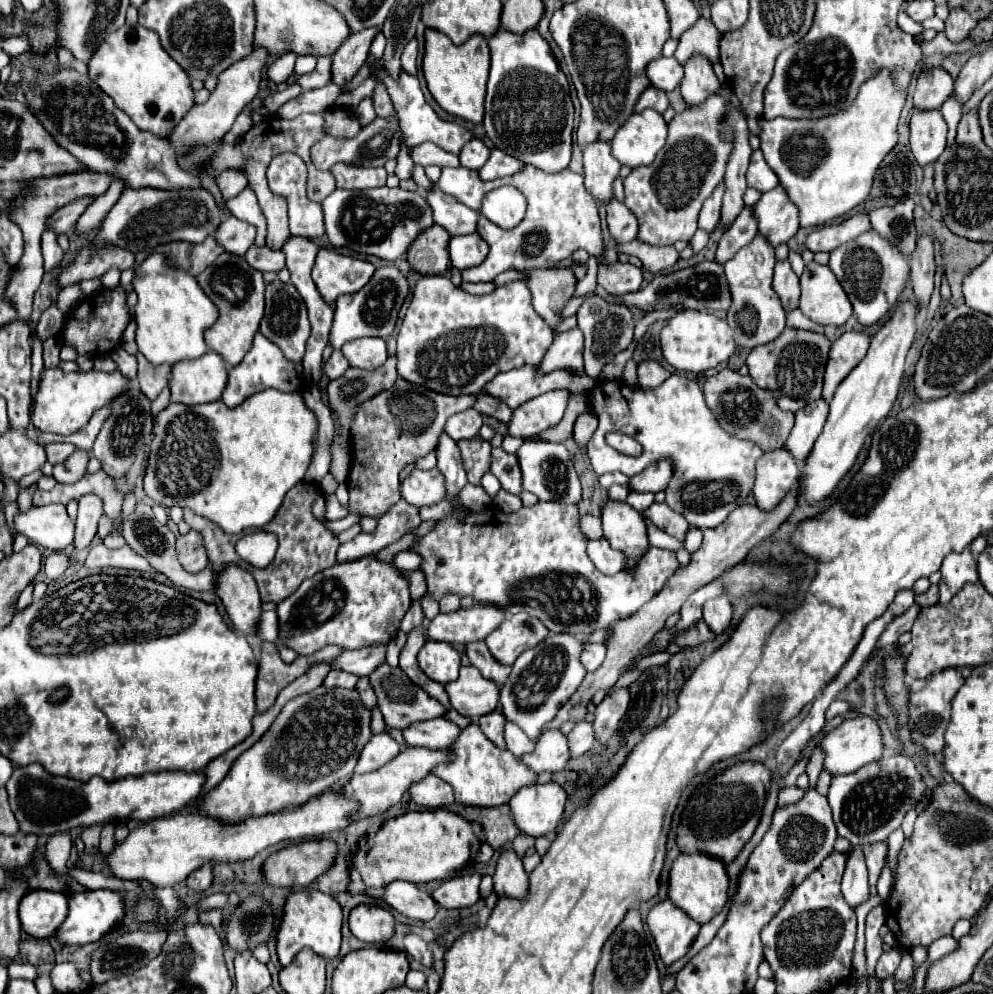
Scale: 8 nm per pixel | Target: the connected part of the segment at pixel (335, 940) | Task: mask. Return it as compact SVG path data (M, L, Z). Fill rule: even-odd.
M305 888L305 890L293 892L287 898L283 922L281 922L281 928L277 934L279 962L283 966L289 966L291 960L303 948L311 948L315 954L319 954L325 960L335 958L341 948L341 924L343 924L341 904L333 896L323 894L321 890L315 890L315 888Z

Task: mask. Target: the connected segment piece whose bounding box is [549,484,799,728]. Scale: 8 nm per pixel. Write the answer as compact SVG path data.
M795 484L793 490L789 490L789 494L785 494L783 502L777 508L767 512L767 510L757 508L755 504L743 504L743 506L735 508L723 524L719 524L717 528L707 528L701 548L691 554L691 560L687 566L679 566L677 574L673 574L673 578L669 578L669 582L665 582L665 590L661 590L661 594L657 594L657 598L651 598L645 606L641 606L641 610L637 610L629 618L623 618L621 622L615 622L613 626L609 626L611 634L605 640L607 656L605 656L603 666L597 672L591 672L583 678L577 692L571 696L571 700L565 706L561 706L561 710L557 712L557 716L549 724L549 728L559 728L567 720L581 722L587 714L587 702L591 702L593 694L601 688L611 688L617 682L617 678L625 672L625 666L629 666L629 662L633 662L633 658L637 658L637 654L641 654L641 650L649 644L649 638L653 638L653 634L657 634L657 630L663 628L667 616L671 616L673 612L679 612L681 604L687 600L689 594L693 594L693 590L719 578L725 570L729 570L731 566L741 562L757 542L771 536L789 518L789 514L797 508L797 504L799 502L797 502L797 484Z

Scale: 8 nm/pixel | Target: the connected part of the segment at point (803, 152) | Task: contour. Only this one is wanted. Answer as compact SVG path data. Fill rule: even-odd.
M881 68L879 72L875 72L875 76L871 76L867 82L861 84L855 102L849 108L839 110L839 114L831 114L817 120L809 120L809 118L761 120L759 118L761 150L765 154L767 164L779 176L781 186L787 190L791 200L799 206L801 210L799 220L803 228L809 228L813 224L825 224L837 216L843 216L869 196L873 176L879 164L897 146L897 124L905 102L907 102L907 90L899 90L893 84L893 72Z

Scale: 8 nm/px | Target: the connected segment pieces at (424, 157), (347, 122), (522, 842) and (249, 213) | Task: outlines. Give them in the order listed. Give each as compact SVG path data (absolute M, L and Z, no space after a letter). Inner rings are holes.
M425 142L425 144L419 144L413 148L411 152L413 156L413 162L415 164L421 164L421 166L439 166L439 168L445 168L445 166L459 166L459 158L451 152L445 152L443 148L439 148L437 144L433 142Z
M333 108L325 112L325 122L327 130L331 136L343 136L343 138L353 138L361 126L353 110L343 110L343 108Z
M519 833L512 841L512 848L517 852L520 858L524 858L526 851L529 847L534 846L536 838Z
M245 188L239 196L231 198L227 204L229 204L229 210L235 218L245 220L245 222L249 222L257 228L255 244L263 246L265 244L265 234L267 234L267 224L265 224L265 216L261 214L261 208L259 208L257 198L253 196L253 192L249 188Z

